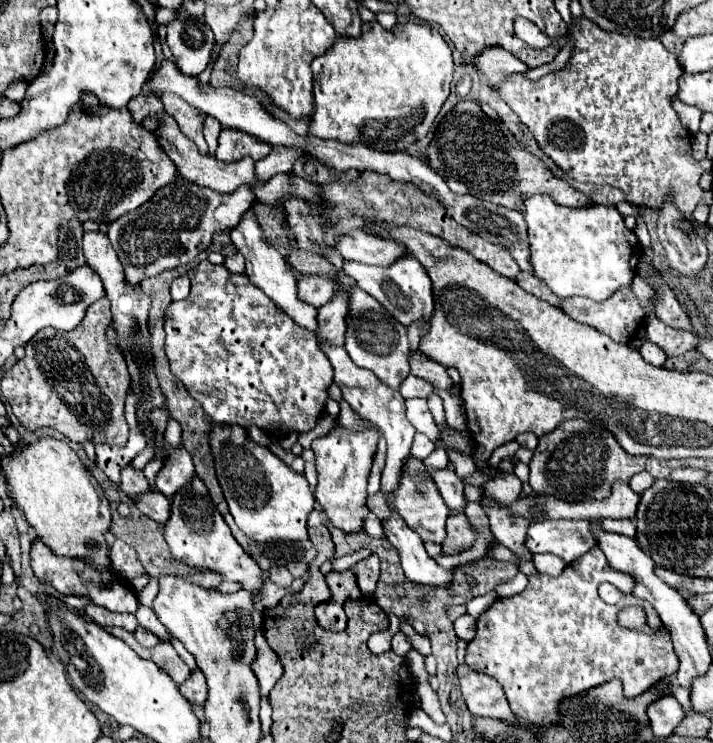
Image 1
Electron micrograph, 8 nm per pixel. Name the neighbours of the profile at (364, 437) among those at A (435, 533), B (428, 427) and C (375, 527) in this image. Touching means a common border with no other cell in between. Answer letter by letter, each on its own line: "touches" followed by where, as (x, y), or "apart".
A: touches (367, 504)
B: apart
C: touches (364, 519)

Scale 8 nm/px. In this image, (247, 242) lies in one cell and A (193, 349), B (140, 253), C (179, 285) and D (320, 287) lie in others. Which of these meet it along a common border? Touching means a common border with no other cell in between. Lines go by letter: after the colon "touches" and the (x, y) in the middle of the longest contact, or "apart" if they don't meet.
A: touches (277, 306)
B: touches (240, 219)
C: apart
D: touches (300, 297)

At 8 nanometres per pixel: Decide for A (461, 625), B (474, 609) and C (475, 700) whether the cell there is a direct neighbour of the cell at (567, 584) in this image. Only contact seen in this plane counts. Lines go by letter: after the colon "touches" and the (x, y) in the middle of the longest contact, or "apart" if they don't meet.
A: touches (475, 633)
B: touches (486, 609)
C: touches (497, 681)

